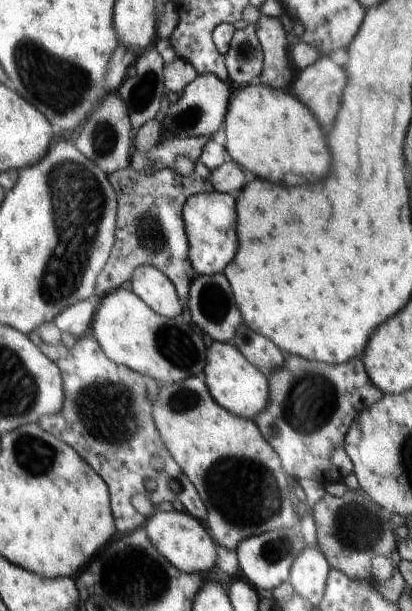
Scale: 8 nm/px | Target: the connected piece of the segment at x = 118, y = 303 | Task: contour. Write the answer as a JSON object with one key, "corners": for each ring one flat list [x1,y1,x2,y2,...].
{"corners":[[128,286,116,288,106,294,96,307,90,333,97,339,105,356,118,365,154,378,161,384,182,383,186,378,200,376,206,365,208,348,203,343,201,332,187,324,181,316,167,318,150,309]]}

